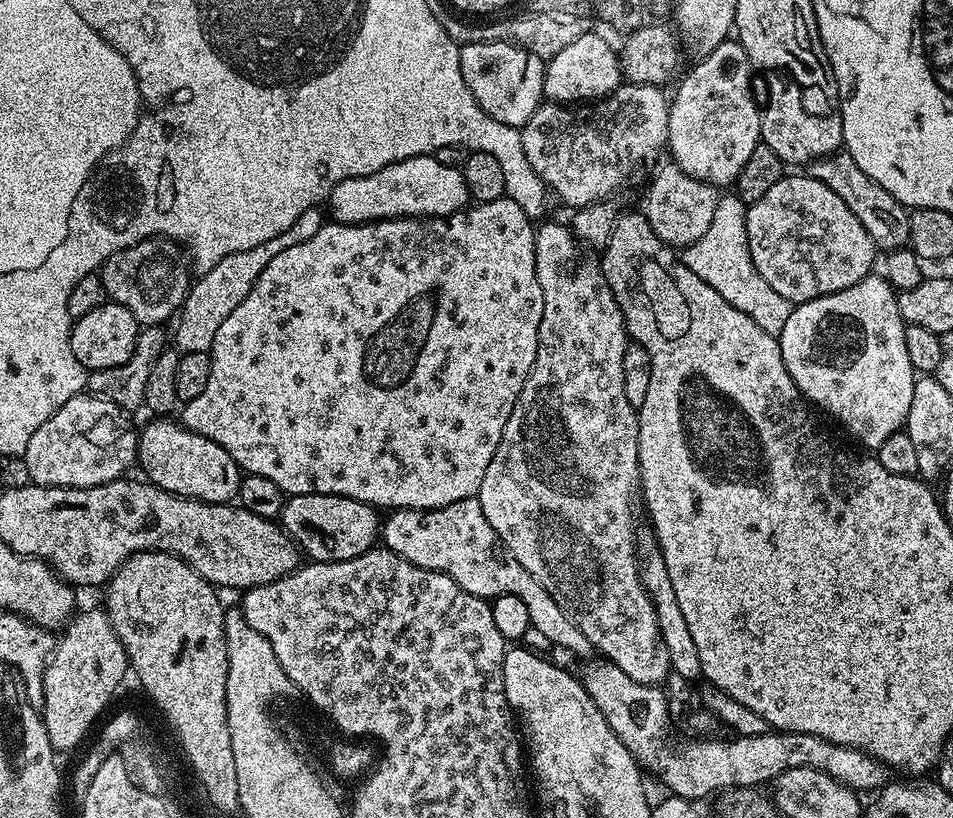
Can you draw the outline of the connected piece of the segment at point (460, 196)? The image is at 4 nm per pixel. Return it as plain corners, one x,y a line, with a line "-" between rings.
435,155
406,158
374,174
338,182
327,198
327,215
337,224
371,224
374,220
452,216
469,207
463,171
459,167
447,168
436,159
440,158

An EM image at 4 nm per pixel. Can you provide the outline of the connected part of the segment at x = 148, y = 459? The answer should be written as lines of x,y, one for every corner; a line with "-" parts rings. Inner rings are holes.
152,418
144,429
139,429
138,435
138,468
145,472
143,475
151,483
175,496
186,496
189,500
201,500
207,504
226,504
237,499
242,470
234,458
218,446
218,442
210,442
210,438
202,438
202,434
189,432
183,423
176,421
175,424
172,418

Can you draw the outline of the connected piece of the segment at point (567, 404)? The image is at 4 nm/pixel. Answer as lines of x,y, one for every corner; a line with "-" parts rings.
544,222
536,228
536,269
538,270
538,286
542,286
542,322
538,326
538,354
534,358
534,366
522,386
522,394
518,394
518,402
514,402
514,410
510,410
510,418
506,422
506,430
502,430
502,442
498,442
498,450
494,450
494,458
490,458
490,466
486,466
486,478
482,478
479,501
482,514
486,514
486,522
494,526
498,538
530,570
542,586
562,606
562,610
586,634
593,649
603,659
609,660
622,674
630,674
634,682
643,684
663,685
663,680
670,676
666,646
660,641
658,618
654,614
654,606
646,594
640,581
640,565
636,563
636,546
638,543
638,527
632,517
632,503
638,500
640,482
640,463
638,462
638,410
630,406
626,398
626,390
622,386
622,354
626,354
626,346
630,343
628,331
624,328
624,315
610,290
600,268
600,261
595,251
589,250
578,239
567,223
548,224

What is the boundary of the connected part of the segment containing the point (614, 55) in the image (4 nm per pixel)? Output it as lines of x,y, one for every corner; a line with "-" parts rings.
586,30
570,46
558,50
552,59
547,61
544,70
544,94
549,101
557,104
569,102
595,102
612,93
622,83
620,58
615,47
611,48
592,30

